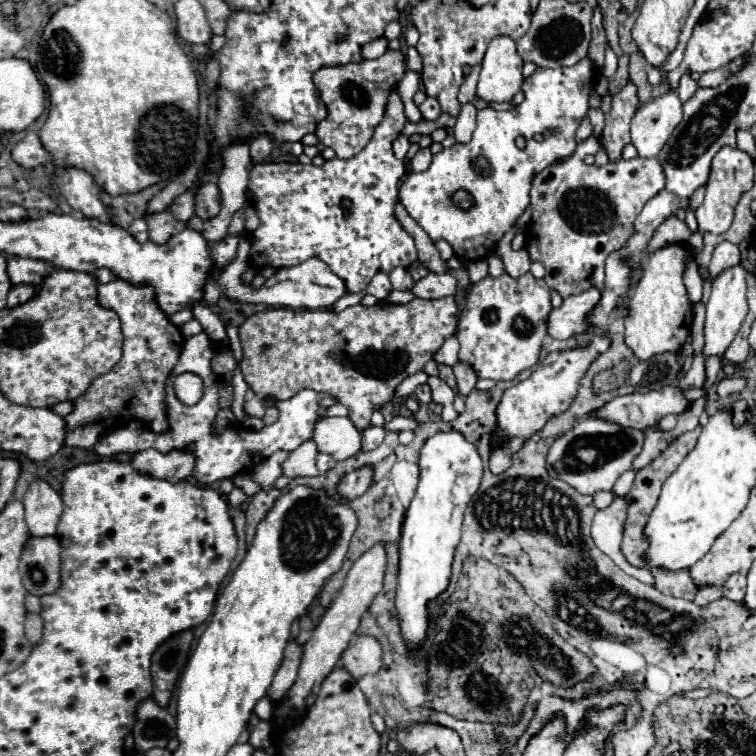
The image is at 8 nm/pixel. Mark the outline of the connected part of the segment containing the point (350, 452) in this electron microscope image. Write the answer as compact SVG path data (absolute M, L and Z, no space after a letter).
M319 418L313 440L319 452L331 454L335 460L347 460L361 450L361 430L349 418Z

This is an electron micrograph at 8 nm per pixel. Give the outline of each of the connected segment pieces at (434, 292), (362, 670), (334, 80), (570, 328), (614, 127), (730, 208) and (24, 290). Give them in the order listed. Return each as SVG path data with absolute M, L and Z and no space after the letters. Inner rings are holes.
M443 272L443 274L427 274L423 280L415 282L413 290L415 296L419 298L443 298L443 296L455 296L457 292L457 280L453 274Z
M359 636L353 646L341 654L341 666L353 678L375 674L381 668L381 644L371 636Z
M387 50L377 60L351 62L343 66L323 66L313 74L313 82L327 106L327 116L317 124L315 136L323 146L331 146L337 158L359 154L371 140L375 126L383 120L389 90L405 74L405 58L399 50Z
M591 288L577 296L563 298L563 304L549 312L549 318L547 318L549 336L557 340L567 340L571 336L583 334L587 330L585 316L599 302L599 298L601 298L601 292L597 288Z
M629 80L615 96L611 110L605 114L605 128L599 136L601 146L605 148L609 162L621 160L623 148L631 142L631 120L639 108L639 98L637 98L637 86Z
M721 148L711 166L711 176L707 182L705 190L705 200L703 204L695 210L697 222L699 222L699 232L711 232L711 234L725 234L733 222L735 216L735 206L741 198L741 194L749 192L753 186L753 160L747 152L739 148Z
M19 284L19 286L13 286L11 292L9 292L9 298L7 298L7 306L13 308L13 306L19 306L27 300L31 300L35 294L35 288L29 286L29 284Z

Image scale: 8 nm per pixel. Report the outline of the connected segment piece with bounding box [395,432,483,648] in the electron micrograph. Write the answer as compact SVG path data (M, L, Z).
M437 432L427 438L419 450L419 484L405 510L401 530L401 568L397 584L397 616L409 648L425 640L427 602L439 596L451 576L455 544L459 544L463 512L479 488L483 462L477 448L463 438L461 432Z

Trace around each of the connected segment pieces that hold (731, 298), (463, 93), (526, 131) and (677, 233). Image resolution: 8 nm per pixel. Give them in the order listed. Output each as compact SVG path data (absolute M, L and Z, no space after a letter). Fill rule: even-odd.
M735 266L725 270L723 274L719 274L713 280L713 290L707 302L707 320L705 320L705 348L703 348L703 356L711 358L711 356L719 356L723 358L725 350L729 348L731 340L735 338L735 334L739 332L745 314L747 314L747 298L745 298L745 274L747 270L743 266Z
M475 66L473 72L469 76L465 76L465 82L461 84L461 90L459 90L459 100L465 104L465 102L475 102L475 86L477 86L477 78L479 78L479 70L481 66Z
M583 58L579 64L569 68L537 68L535 74L525 78L523 82L523 92L525 92L523 104L507 112L497 112L491 106L479 110L477 128L469 144L463 144L463 146L453 144L451 148L443 148L439 154L433 156L433 162L425 172L419 172L419 174L411 172L407 180L401 184L399 200L407 208L409 216L415 222L419 222L419 226L431 236L433 242L441 238L447 240L453 246L455 254L465 260L481 260L491 256L495 252L495 244L499 242L499 238L505 232L509 232L515 220L527 210L533 176L543 168L555 164L557 158L565 158L575 152L575 146L577 146L575 132L587 114L587 108L589 108L587 100L593 90L595 78L597 78L597 72L589 58ZM537 134L543 134L543 140L535 140ZM517 136L523 136L527 140L523 148L517 148L515 144ZM459 188L465 188L467 192L471 192L475 200L475 206L469 212L455 208L451 202L451 194Z
M671 216L671 220L665 220L657 228L657 232L655 232L649 248L655 252L655 250L659 250L661 246L665 246L669 242L685 242L689 236L691 236L691 232L689 232L687 224L683 220L679 220L677 216Z

